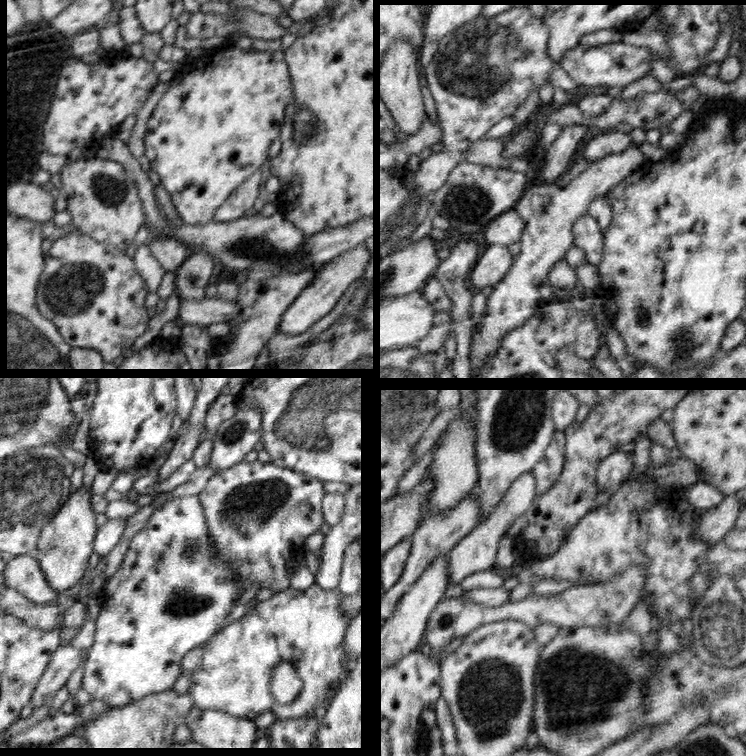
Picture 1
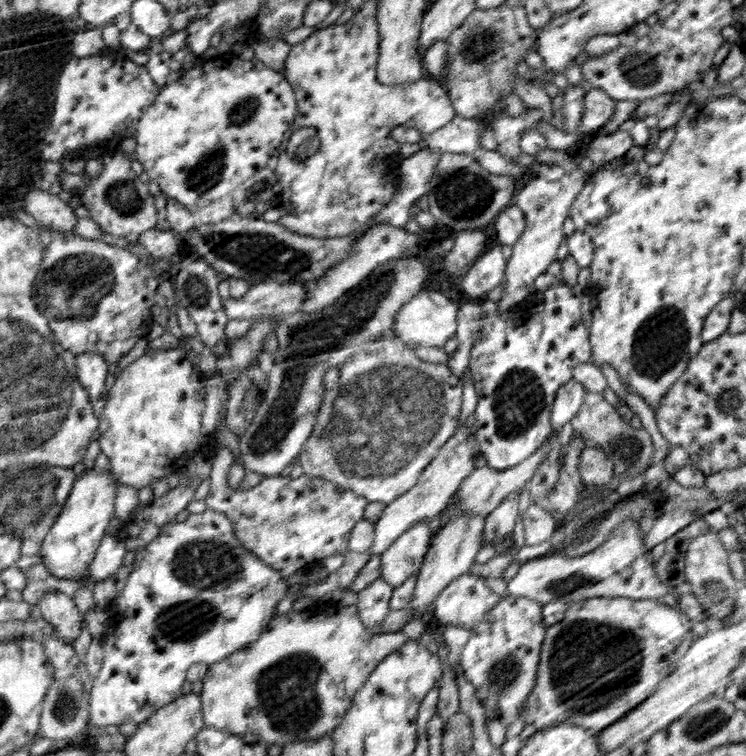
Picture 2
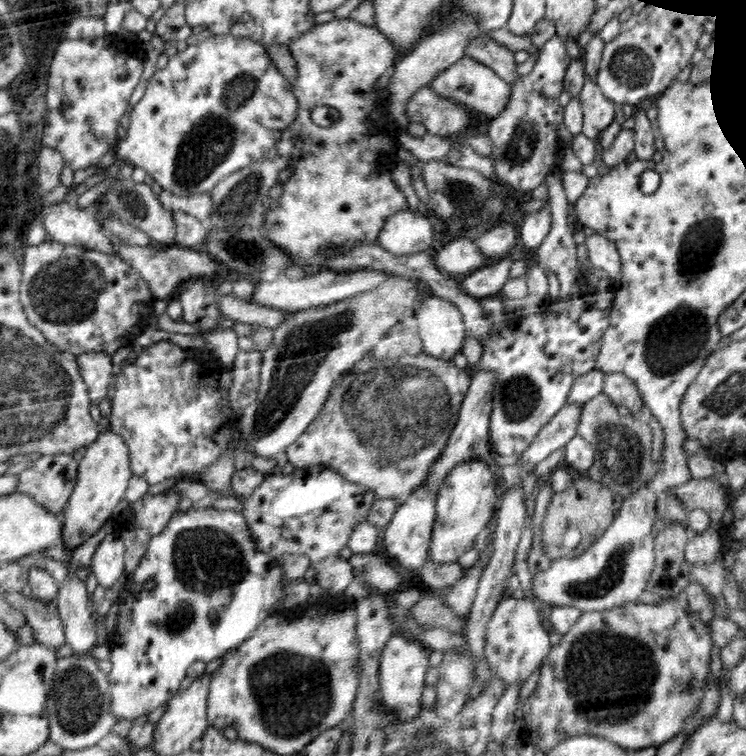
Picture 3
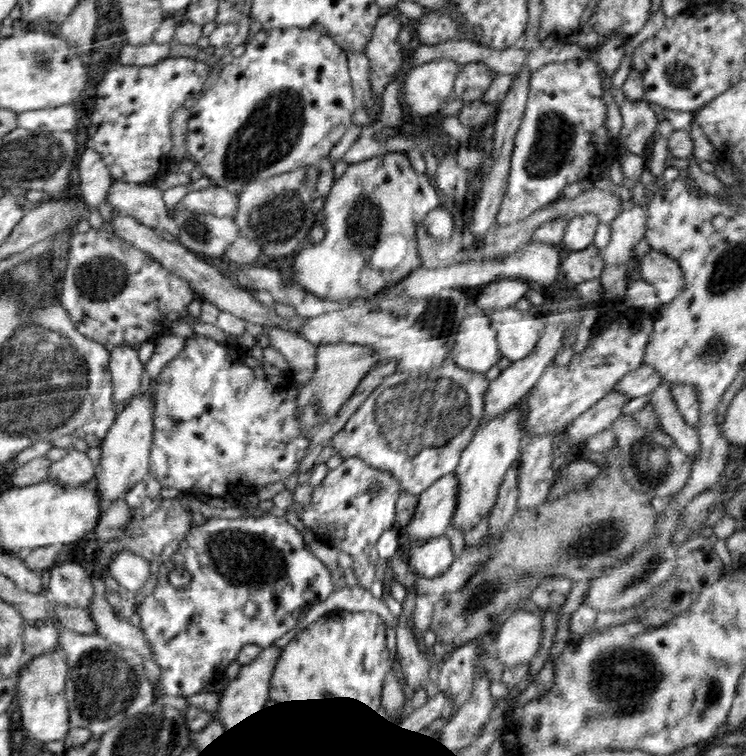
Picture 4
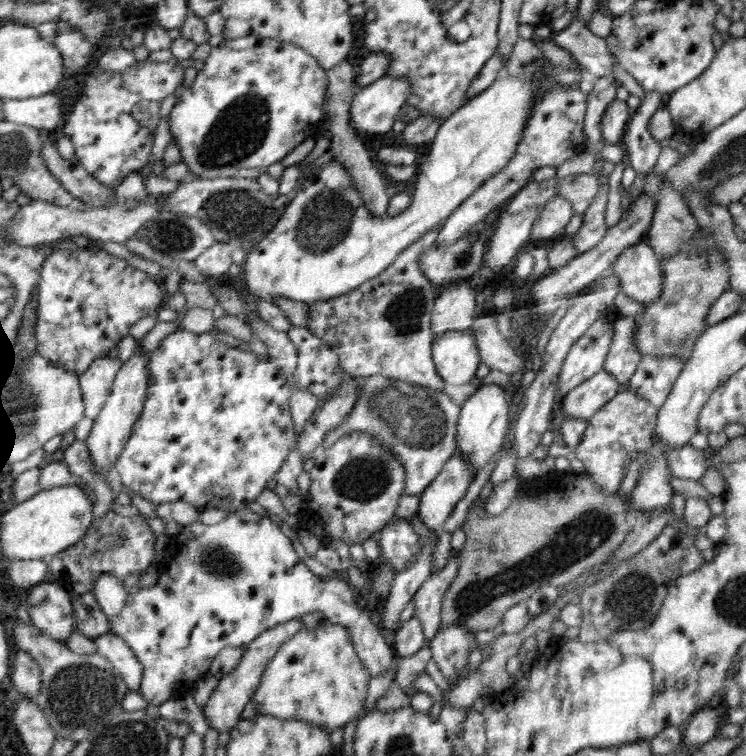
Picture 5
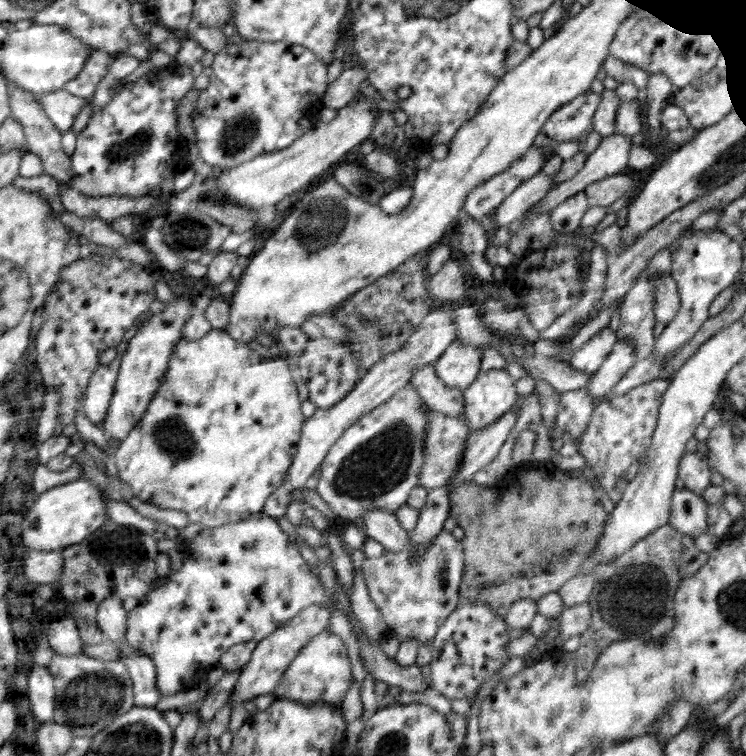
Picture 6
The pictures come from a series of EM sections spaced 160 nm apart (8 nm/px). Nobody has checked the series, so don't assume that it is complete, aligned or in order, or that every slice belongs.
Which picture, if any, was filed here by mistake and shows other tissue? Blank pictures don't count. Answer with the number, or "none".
none

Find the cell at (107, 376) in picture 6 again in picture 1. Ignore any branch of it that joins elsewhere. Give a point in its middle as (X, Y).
(87, 364)

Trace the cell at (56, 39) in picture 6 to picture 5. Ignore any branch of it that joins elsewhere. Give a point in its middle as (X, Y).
(14, 63)

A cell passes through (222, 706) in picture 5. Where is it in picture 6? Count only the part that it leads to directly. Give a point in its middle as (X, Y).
(272, 658)

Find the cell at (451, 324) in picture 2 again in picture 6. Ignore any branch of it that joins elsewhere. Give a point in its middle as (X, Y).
(459, 367)

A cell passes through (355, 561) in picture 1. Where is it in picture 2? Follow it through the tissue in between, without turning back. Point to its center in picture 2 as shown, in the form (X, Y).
(373, 602)

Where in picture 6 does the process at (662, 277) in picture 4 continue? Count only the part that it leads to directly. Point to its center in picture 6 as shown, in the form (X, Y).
(668, 299)

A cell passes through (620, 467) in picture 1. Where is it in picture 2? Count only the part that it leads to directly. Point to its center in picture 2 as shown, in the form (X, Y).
(596, 469)

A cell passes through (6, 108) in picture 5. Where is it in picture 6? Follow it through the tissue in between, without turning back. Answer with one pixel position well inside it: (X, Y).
(61, 108)

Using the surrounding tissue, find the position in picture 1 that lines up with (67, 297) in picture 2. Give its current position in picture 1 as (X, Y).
(66, 297)

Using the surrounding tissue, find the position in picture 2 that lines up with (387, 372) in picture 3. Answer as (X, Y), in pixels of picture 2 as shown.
(391, 375)

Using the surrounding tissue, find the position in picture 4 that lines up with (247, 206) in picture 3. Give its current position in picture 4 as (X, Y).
(291, 214)

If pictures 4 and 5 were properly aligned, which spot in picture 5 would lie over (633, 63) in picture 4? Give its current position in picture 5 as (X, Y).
(602, 52)

